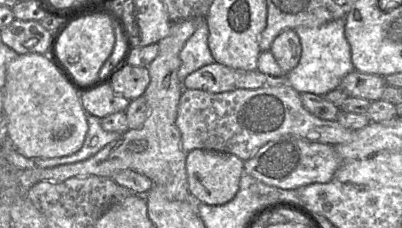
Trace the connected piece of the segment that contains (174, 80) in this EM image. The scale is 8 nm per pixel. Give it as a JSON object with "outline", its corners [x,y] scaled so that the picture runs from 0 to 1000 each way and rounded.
{"outline":[[[505,83],[428,96],[420,149],[391,189],[396,224],[366,289],[373,364],[356,417],[371,469],[371,509],[351,561],[321,566],[216,702],[132,737],[107,741],[85,728],[45,746],[42,776],[55,820],[77,825],[100,798],[152,803],[182,776],[279,781],[299,750],[331,746],[368,776],[381,816],[403,820],[405,851],[418,877],[468,882],[478,855],[468,829],[463,763],[465,675],[453,649],[450,583],[438,548],[445,439],[460,390],[443,342],[443,311],[450,285],[448,228],[493,118],[495,88]]]}

